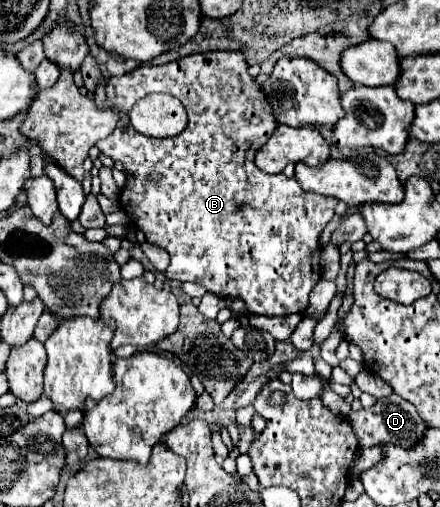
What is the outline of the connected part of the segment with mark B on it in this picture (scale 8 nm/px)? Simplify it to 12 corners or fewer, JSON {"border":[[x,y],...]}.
{"border":[[240,51],[106,83],[122,211],[168,279],[306,317],[336,199],[254,163],[278,121]]}

